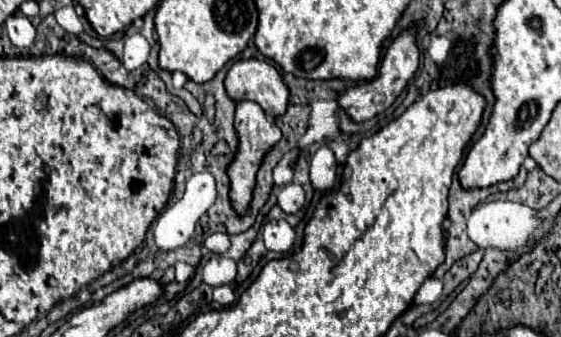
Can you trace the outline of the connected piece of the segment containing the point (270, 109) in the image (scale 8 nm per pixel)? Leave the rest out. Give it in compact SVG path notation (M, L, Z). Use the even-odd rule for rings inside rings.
M235 61L227 73L225 89L233 101L255 101L271 117L279 117L289 105L289 87L275 65L267 61Z

